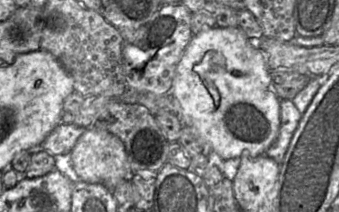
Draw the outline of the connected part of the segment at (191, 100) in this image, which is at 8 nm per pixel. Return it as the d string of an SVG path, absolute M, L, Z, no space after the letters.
M218 26L194 34L176 68L170 94L179 104L179 118L191 128L203 146L203 154L213 151L224 161L264 155L276 141L280 129L280 102L271 80L266 57L240 27Z

